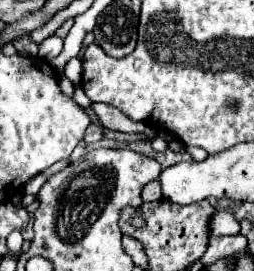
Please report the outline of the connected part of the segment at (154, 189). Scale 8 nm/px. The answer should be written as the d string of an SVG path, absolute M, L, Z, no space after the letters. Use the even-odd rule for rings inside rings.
M158 179L146 184L142 190L141 197L144 203L162 199L161 185Z

